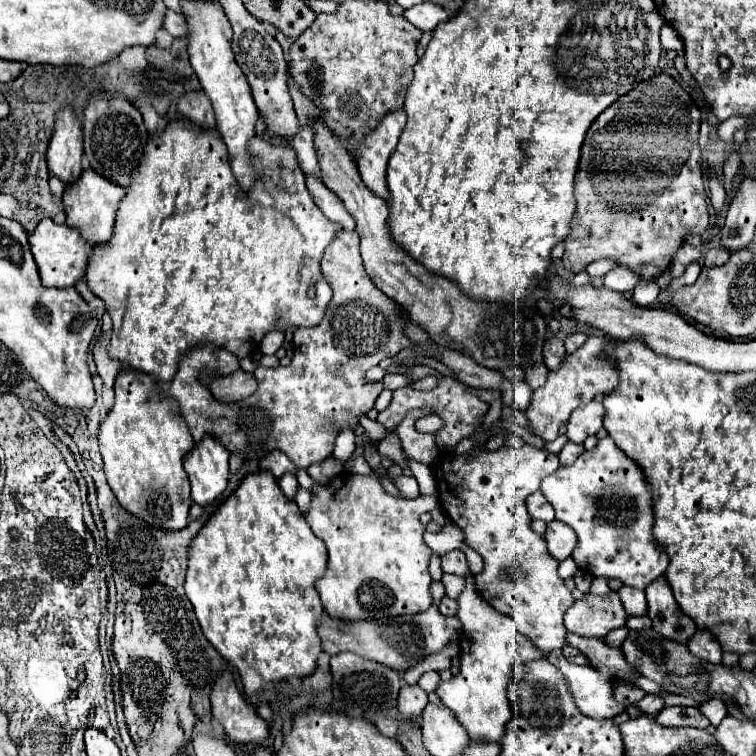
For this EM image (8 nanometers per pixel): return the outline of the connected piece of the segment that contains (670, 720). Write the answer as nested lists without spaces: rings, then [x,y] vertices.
[[[666,707],[656,715],[656,721],[666,727],[698,727],[706,729],[710,721],[698,707]]]

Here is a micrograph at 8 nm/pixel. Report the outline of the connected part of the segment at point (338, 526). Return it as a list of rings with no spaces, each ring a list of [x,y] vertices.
[[[337,475],[328,481],[328,483],[316,483],[312,487],[312,503],[308,507],[308,511],[304,513],[308,525],[312,527],[314,535],[318,539],[322,539],[328,547],[328,567],[326,567],[326,573],[316,581],[316,589],[318,589],[318,595],[322,599],[322,605],[328,613],[332,613],[332,617],[340,617],[344,621],[358,621],[358,619],[386,619],[386,617],[396,617],[396,615],[414,615],[414,613],[422,613],[424,609],[428,609],[432,605],[432,597],[430,597],[430,583],[432,583],[432,577],[430,577],[430,571],[428,571],[428,563],[430,563],[430,557],[432,557],[432,551],[430,547],[424,543],[424,525],[420,523],[420,515],[426,513],[426,511],[432,511],[440,507],[438,503],[438,497],[436,495],[422,495],[422,497],[416,497],[416,499],[398,499],[398,497],[392,497],[384,491],[382,483],[378,477],[374,475]]]

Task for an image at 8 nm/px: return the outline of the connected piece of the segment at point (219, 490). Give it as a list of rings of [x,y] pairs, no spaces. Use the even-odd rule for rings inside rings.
[[[204,437],[184,455],[184,469],[190,479],[192,501],[204,507],[222,495],[228,485],[228,449],[212,437]]]

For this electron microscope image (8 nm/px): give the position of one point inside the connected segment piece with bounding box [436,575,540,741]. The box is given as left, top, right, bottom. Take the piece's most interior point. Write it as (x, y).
(478, 695)

